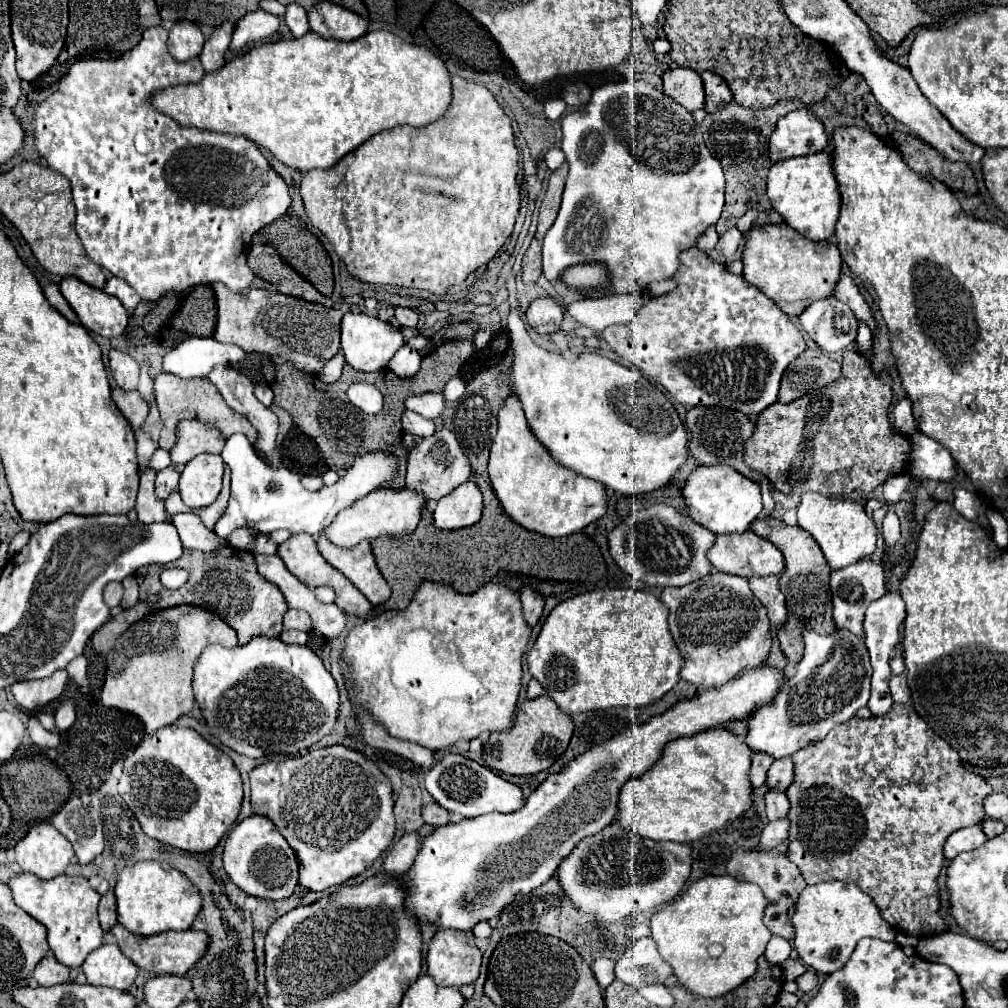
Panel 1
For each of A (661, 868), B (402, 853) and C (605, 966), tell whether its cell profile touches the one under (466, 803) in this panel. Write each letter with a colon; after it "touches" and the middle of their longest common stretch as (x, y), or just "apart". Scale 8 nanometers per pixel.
A: apart
B: apart
C: apart

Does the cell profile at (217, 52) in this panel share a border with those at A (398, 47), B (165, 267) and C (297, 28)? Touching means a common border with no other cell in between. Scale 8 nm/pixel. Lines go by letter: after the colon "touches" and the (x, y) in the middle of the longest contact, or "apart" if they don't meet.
A: touches (216, 69)
B: touches (201, 64)
C: apart

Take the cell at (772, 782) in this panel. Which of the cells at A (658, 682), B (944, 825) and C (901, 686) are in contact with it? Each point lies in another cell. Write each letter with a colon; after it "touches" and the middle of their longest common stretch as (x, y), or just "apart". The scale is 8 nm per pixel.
A: apart
B: touches (793, 773)
C: apart

